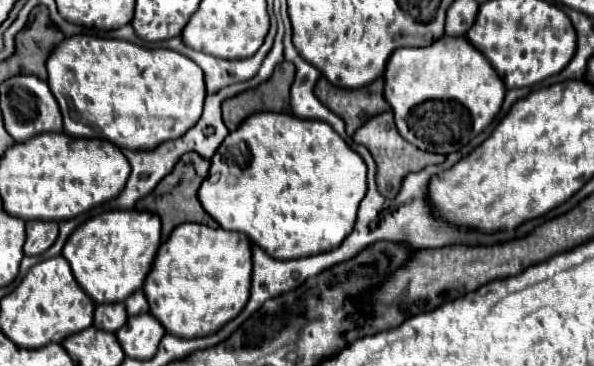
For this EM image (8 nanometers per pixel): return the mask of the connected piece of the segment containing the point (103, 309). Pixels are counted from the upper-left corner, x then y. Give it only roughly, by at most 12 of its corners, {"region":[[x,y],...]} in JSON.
{"region":[[123,303],[97,305],[93,325],[115,333],[127,321]]}

